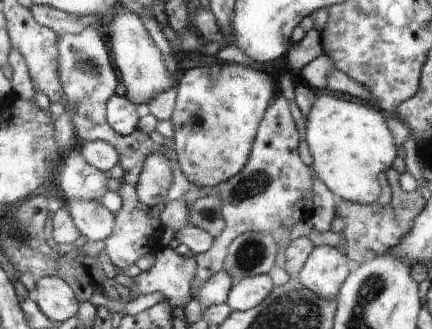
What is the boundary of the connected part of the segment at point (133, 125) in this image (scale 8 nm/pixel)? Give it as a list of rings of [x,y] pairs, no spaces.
[[[116,95],[108,101],[107,121],[118,134],[126,136],[136,133],[140,120],[136,107],[137,104],[130,102],[126,95]]]

